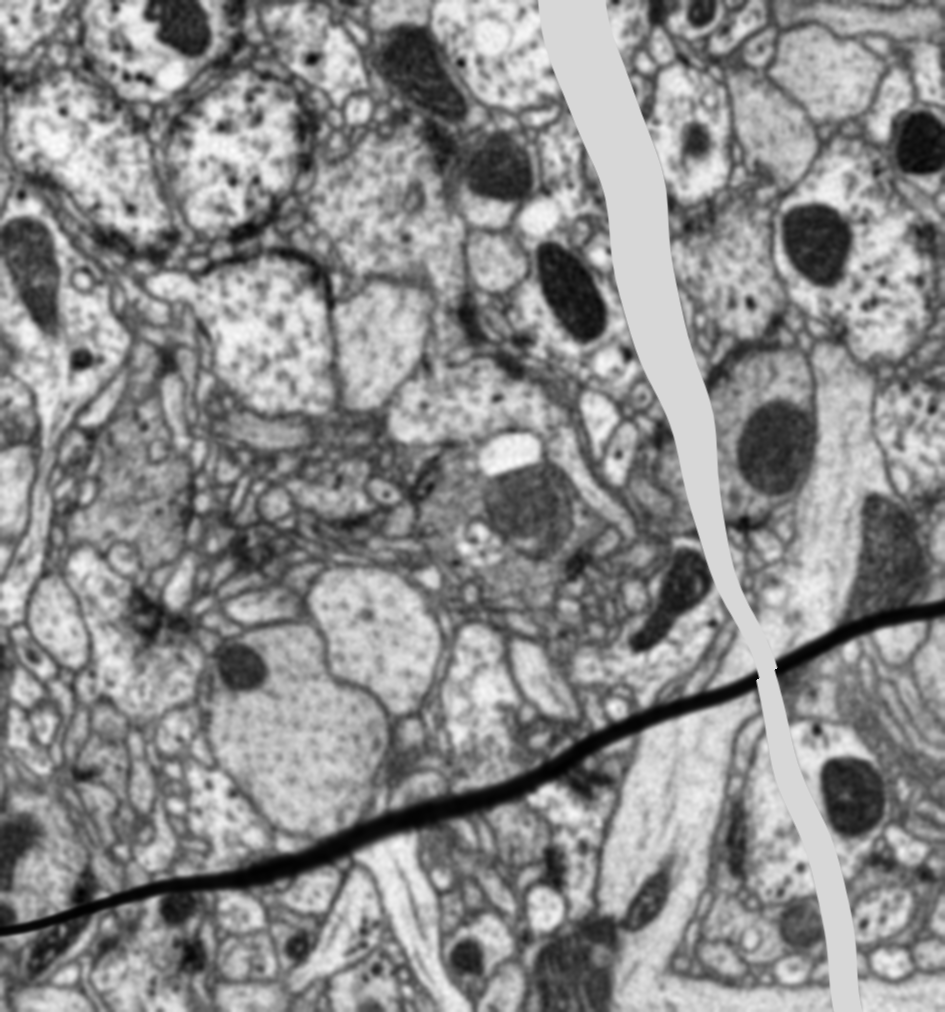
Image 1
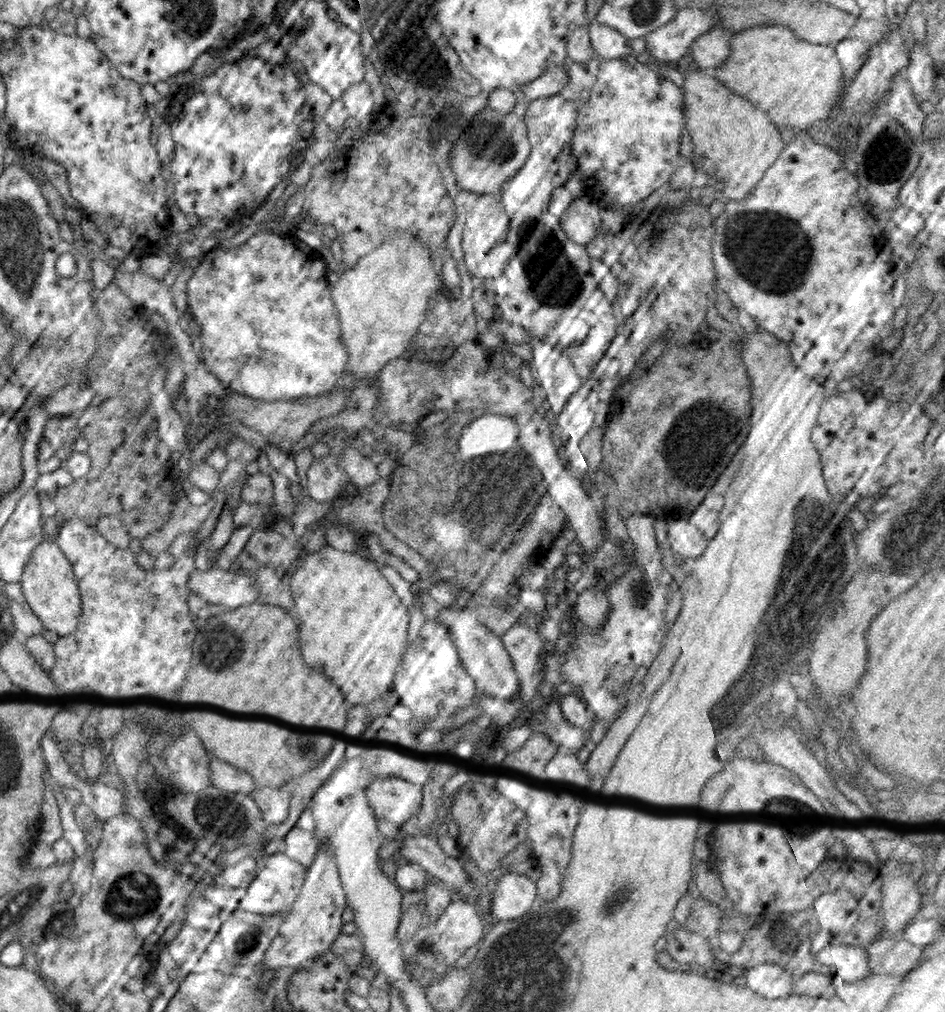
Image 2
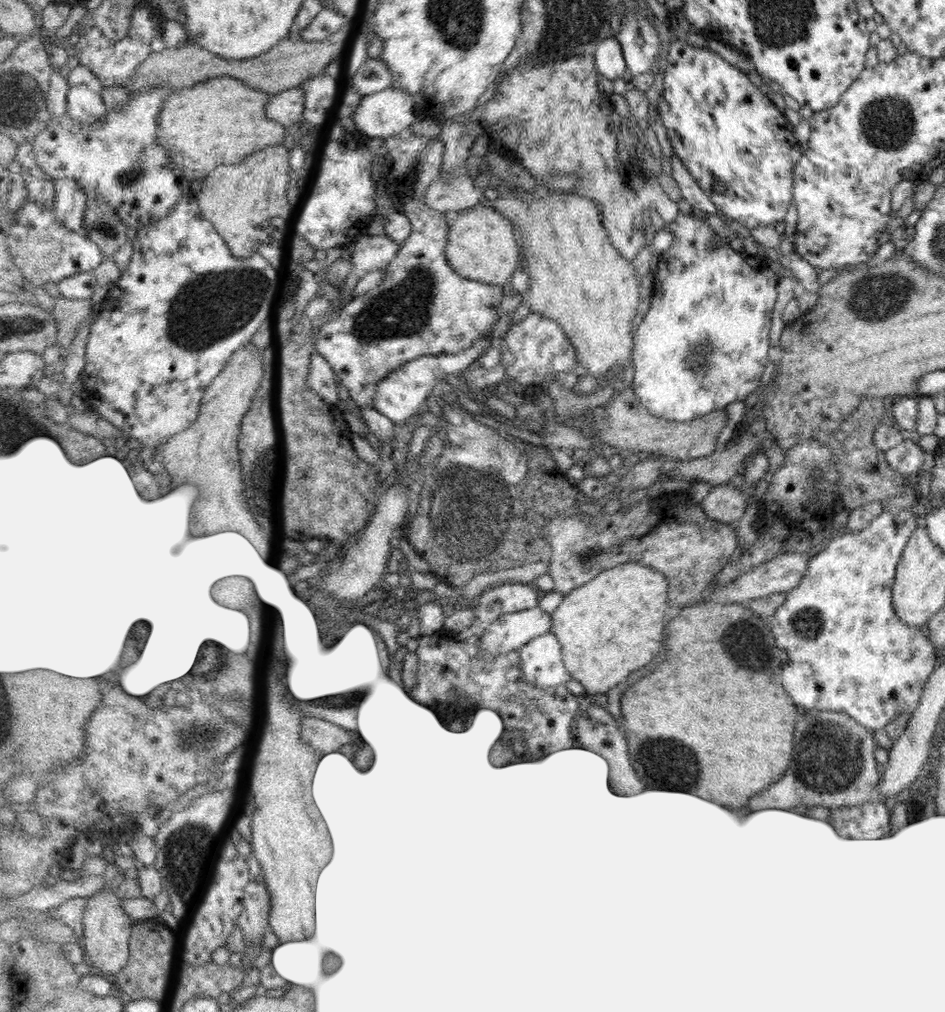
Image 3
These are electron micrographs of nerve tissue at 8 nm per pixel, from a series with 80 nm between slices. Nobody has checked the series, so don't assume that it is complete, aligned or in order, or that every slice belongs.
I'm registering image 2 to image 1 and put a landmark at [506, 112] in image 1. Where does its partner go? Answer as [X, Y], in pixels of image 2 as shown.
[499, 84]

